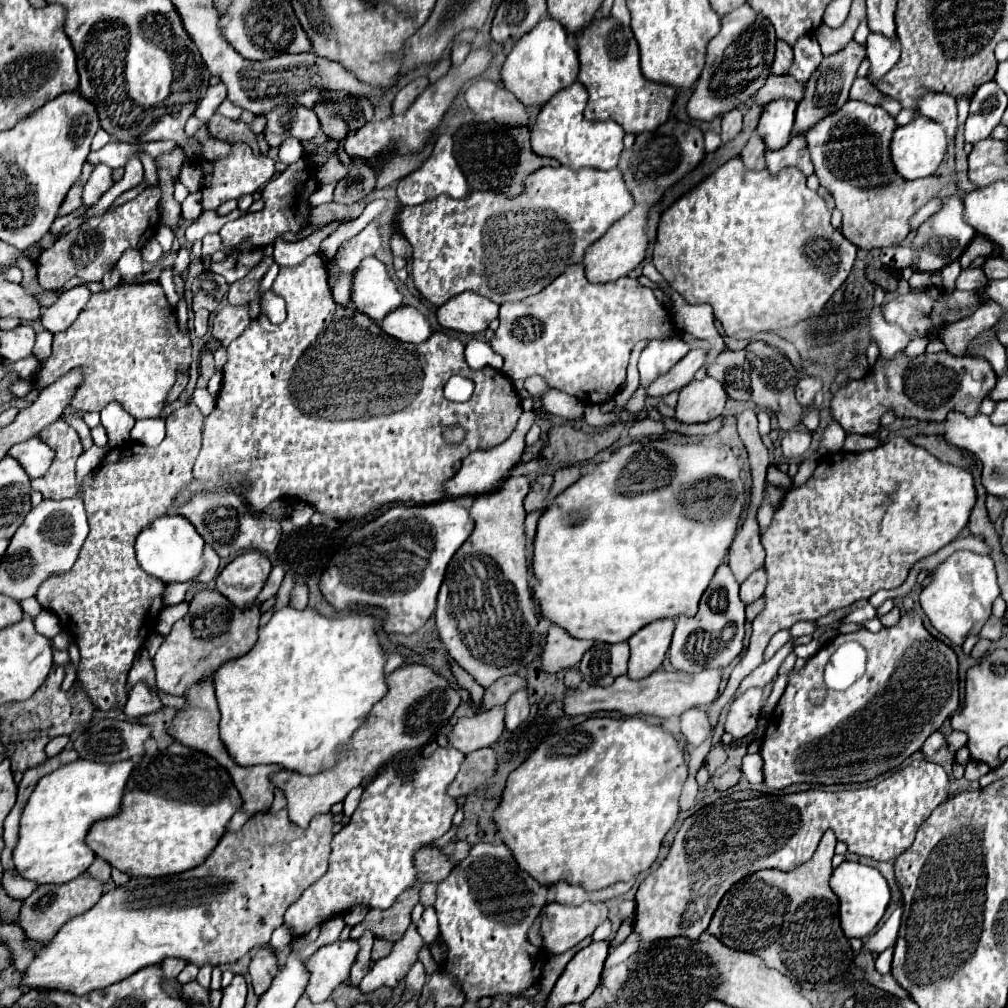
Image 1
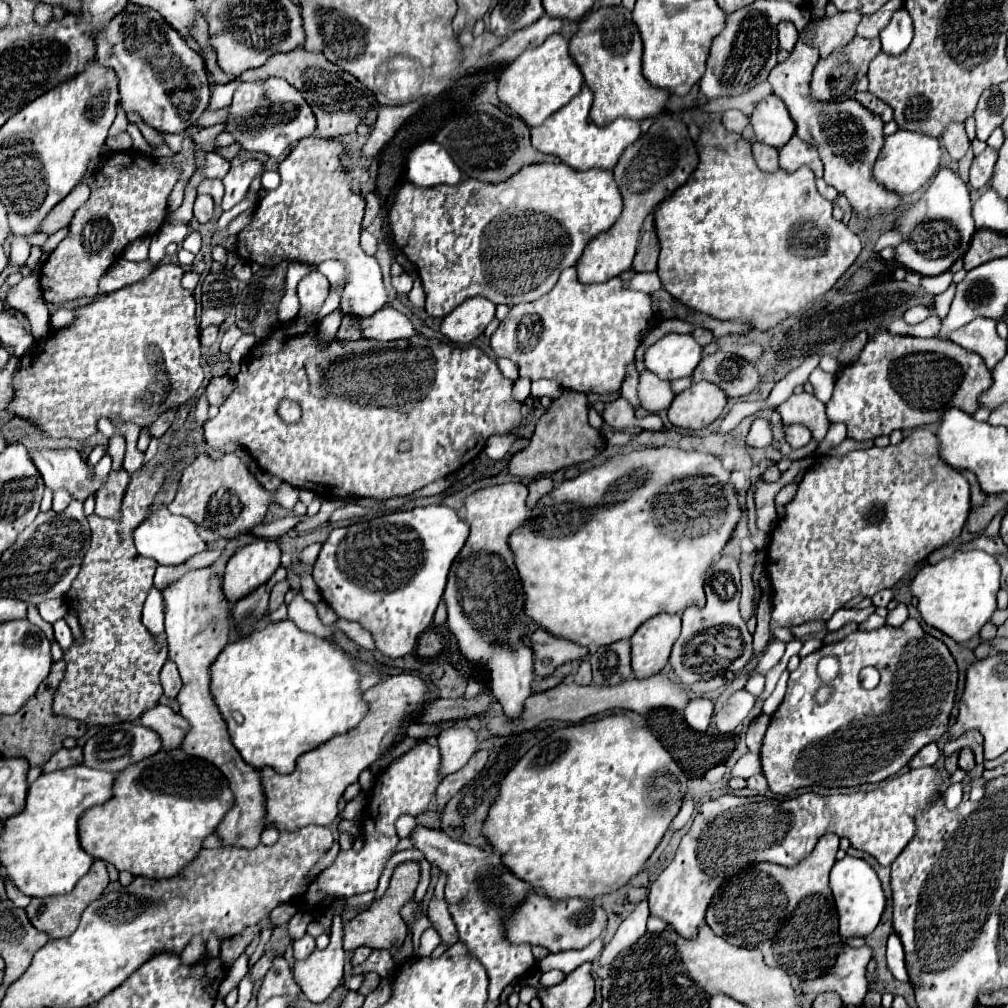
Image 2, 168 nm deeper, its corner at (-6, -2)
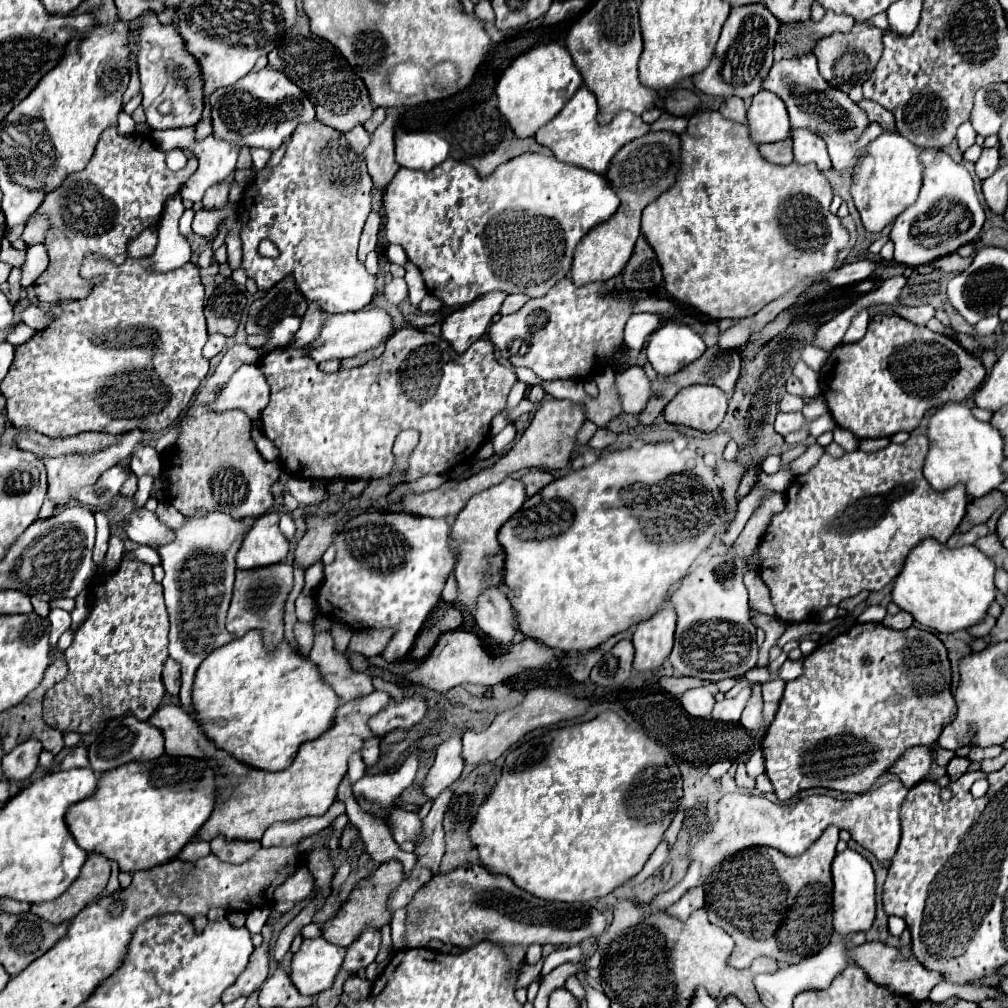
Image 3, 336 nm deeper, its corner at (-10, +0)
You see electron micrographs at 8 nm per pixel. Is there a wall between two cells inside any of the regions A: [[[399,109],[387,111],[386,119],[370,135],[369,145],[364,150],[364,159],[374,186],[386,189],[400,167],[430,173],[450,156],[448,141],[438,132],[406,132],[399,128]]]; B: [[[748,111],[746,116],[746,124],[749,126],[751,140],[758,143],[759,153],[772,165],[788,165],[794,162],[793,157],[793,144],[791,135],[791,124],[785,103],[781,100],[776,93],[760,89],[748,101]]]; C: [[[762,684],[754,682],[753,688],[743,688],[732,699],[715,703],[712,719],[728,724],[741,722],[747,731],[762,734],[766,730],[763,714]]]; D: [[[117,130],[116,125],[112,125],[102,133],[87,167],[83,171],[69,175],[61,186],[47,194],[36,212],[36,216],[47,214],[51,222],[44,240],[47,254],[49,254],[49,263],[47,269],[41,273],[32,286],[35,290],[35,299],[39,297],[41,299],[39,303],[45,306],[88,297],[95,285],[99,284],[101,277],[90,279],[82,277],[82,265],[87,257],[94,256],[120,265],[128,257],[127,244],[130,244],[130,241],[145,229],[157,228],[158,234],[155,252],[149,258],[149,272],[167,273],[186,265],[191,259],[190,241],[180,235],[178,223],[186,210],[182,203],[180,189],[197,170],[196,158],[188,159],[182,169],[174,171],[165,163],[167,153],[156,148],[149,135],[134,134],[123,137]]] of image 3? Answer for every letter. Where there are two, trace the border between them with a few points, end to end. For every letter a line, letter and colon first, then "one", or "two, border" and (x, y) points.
A: two, border (398, 126), (395, 129), (393, 139), (394, 160), (400, 166)
B: two, border (789, 136), (787, 135), (782, 140), (775, 142), (758, 144)
C: two, border (752, 688), (745, 708), (740, 714), (740, 721)
D: two, border (179, 194), (172, 195), (165, 202), (160, 219), (155, 225), (156, 227)

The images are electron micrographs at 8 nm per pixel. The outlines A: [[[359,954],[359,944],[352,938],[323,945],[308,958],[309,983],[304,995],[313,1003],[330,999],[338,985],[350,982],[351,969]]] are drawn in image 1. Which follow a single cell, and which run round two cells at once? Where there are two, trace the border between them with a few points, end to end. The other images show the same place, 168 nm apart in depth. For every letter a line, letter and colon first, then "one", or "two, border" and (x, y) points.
A: one

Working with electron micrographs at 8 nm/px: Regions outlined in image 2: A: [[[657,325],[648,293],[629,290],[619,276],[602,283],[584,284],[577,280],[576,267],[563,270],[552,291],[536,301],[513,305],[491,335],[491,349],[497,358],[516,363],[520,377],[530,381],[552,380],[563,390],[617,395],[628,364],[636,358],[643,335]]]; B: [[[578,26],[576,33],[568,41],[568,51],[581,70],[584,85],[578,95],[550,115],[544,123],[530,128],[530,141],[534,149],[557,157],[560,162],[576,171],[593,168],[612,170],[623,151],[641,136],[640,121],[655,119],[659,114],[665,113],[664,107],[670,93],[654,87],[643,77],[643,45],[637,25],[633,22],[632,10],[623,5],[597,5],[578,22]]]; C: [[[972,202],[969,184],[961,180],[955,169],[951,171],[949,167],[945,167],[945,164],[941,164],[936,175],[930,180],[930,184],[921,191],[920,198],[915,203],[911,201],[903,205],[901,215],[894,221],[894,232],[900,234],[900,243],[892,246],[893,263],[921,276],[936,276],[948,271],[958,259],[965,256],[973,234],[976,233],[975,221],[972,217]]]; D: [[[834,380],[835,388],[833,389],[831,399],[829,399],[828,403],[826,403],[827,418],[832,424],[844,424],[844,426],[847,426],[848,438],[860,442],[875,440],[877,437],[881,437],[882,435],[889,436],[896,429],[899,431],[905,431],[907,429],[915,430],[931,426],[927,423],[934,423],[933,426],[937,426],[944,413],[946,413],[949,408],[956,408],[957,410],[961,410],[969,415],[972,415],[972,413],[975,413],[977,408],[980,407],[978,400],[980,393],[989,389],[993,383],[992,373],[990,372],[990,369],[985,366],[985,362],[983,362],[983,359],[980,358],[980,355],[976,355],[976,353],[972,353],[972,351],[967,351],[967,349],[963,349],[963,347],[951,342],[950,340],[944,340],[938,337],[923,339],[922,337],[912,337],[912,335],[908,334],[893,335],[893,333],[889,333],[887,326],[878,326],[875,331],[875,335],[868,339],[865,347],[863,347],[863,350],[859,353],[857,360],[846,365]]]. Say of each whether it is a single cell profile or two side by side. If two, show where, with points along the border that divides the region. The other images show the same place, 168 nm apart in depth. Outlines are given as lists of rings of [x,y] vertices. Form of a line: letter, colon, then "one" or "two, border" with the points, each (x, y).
A: one
B: two, border (584, 83), (592, 94), (589, 118), (599, 126), (608, 125), (619, 116), (639, 122)
C: one
D: one

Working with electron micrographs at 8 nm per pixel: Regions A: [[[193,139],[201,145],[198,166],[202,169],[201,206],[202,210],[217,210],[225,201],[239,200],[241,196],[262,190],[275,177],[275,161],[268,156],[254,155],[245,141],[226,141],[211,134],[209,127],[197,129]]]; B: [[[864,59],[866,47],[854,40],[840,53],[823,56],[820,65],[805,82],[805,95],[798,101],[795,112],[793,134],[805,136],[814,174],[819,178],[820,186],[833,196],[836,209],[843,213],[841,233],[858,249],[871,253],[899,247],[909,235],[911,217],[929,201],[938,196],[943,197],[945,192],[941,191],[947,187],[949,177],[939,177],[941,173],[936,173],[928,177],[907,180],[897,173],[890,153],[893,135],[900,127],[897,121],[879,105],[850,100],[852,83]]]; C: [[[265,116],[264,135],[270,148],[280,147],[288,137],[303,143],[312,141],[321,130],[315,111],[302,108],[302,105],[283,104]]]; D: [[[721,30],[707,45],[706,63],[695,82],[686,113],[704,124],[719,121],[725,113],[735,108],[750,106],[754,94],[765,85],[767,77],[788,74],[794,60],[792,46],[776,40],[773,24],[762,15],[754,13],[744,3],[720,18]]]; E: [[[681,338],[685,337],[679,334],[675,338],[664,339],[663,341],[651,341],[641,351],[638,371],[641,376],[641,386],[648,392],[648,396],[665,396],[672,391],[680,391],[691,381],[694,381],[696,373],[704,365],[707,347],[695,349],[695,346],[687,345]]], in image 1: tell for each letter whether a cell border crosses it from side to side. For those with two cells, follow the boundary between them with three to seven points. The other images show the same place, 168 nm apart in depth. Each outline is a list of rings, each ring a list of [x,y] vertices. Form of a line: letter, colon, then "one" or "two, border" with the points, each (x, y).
A: one
B: two, border (850, 100), (847, 100), (838, 109), (811, 127), (804, 135)
C: one
D: two, border (776, 40), (775, 52), (770, 68), (771, 72)
E: two, border (691, 346), (667, 372), (660, 375), (648, 387), (647, 391)

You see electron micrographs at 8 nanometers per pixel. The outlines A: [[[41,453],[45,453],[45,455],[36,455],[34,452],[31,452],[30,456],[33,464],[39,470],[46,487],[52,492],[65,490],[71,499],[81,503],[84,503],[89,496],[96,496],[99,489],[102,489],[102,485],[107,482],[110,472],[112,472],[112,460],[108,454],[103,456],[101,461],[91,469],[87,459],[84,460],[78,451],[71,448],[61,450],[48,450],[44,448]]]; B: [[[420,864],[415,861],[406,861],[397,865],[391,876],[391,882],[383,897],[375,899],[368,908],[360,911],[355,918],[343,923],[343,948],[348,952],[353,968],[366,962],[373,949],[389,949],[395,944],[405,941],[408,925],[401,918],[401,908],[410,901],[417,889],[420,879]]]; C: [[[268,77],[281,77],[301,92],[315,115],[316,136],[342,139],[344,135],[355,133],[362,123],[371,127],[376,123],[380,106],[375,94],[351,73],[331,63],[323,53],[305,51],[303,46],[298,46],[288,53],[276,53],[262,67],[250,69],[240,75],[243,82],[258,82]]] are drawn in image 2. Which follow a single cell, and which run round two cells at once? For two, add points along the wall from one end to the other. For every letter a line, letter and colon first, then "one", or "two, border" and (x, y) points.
A: one
B: two, border (371, 950), (366, 945), (358, 946), (349, 955)
C: one

